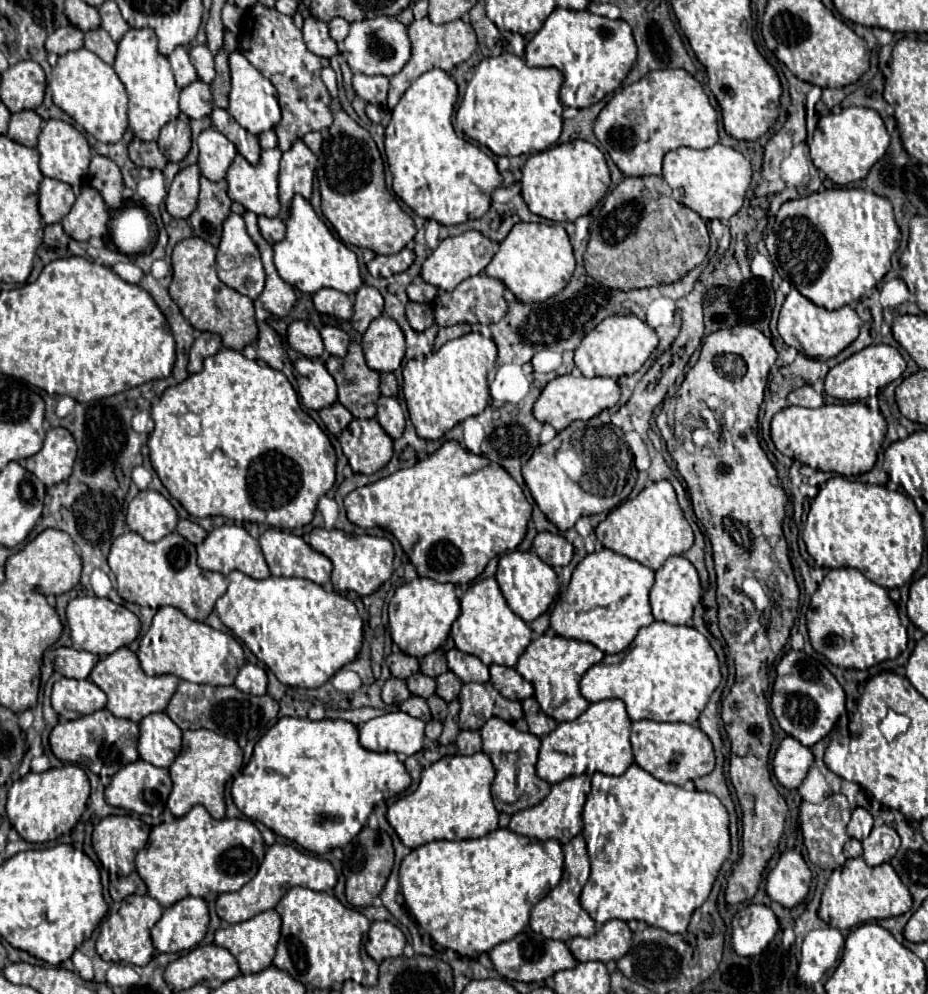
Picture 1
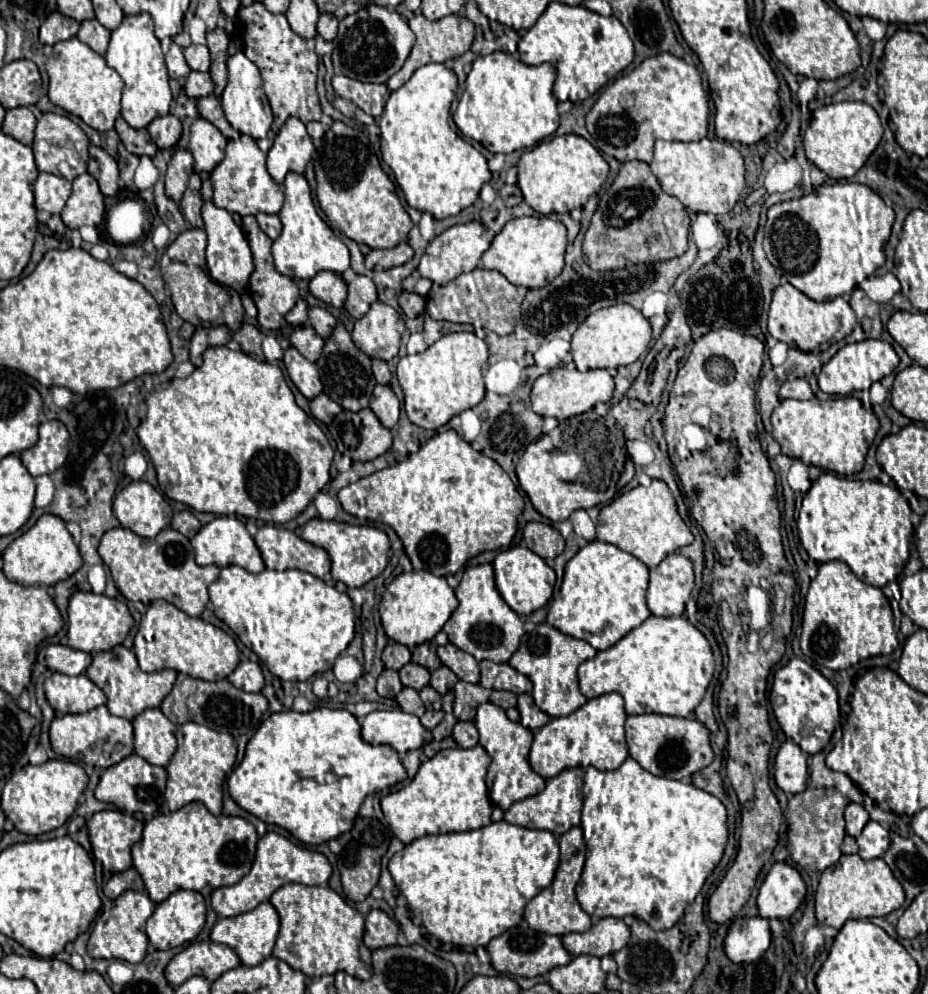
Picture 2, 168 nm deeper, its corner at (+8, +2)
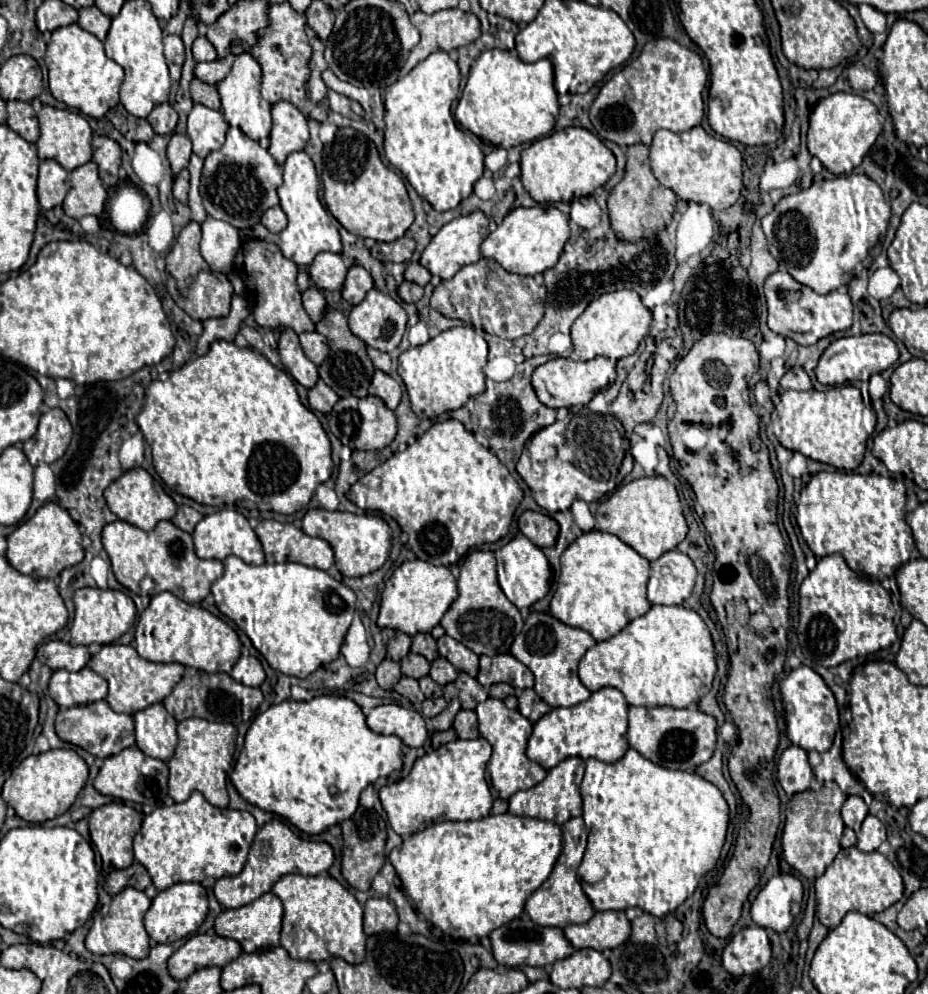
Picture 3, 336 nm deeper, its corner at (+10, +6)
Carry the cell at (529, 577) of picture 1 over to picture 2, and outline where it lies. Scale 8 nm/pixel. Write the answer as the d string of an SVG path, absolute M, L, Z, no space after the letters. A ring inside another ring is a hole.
M515 546L505 552L499 552L497 558L493 560L493 570L495 570L495 586L497 586L499 594L519 616L527 616L527 614L543 608L553 594L555 572L545 564L543 558L539 558L529 548Z

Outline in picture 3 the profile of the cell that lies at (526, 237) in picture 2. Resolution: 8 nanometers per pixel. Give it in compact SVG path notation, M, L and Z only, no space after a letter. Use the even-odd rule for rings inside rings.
M533 206L533 208L513 208L503 222L481 242L481 254L485 258L497 260L507 272L535 276L549 268L553 268L563 252L565 242L569 240L569 218L549 206Z

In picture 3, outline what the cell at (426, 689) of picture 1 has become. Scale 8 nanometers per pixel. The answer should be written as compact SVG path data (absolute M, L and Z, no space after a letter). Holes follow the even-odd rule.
M407 654L403 660L401 660L401 672L405 676L411 676L411 678L423 678L429 674L429 662L425 656L419 656L419 654Z

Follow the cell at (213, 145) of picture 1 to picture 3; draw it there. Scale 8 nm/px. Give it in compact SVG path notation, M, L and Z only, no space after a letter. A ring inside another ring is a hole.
M195 104L187 118L187 134L193 142L193 152L205 158L209 152L223 146L227 122L219 110Z

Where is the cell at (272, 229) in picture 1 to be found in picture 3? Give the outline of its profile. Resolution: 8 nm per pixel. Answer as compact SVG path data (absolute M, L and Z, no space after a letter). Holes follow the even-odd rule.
M275 206L271 210L267 210L261 218L261 224L269 230L269 232L281 232L287 226L287 216L281 210L281 206Z

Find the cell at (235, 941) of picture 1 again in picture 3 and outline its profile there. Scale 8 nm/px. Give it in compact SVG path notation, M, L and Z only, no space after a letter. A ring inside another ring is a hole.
M267 892L267 894L263 894L261 898L257 898L255 902L247 904L247 906L233 908L233 910L223 910L215 918L215 930L217 930L219 936L237 940L243 946L245 952L255 952L259 948L279 946L281 918L283 918L283 904L281 904L281 900L273 892Z

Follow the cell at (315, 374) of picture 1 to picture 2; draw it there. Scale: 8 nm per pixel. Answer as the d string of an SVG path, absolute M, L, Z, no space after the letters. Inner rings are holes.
M293 346L289 350L285 350L283 362L285 362L285 368L287 368L291 382L299 388L299 392L307 400L313 400L315 396L321 394L323 384L319 380L319 372L317 372L317 366L313 362L303 358Z

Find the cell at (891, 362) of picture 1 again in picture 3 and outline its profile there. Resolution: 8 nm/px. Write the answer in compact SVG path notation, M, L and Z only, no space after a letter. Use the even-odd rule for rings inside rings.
M885 334L845 336L845 338L837 338L835 342L831 342L825 348L825 352L821 354L819 364L815 368L815 374L821 384L829 384L829 386L855 382L855 380L869 380L871 374L879 374L879 372L887 370L889 366L893 366L897 362L897 358L899 358L897 344Z

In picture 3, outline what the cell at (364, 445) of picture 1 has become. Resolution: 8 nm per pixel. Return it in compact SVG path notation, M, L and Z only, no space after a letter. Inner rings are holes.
M347 396L333 406L329 414L329 430L353 450L381 450L393 442L397 420L383 400L377 400L377 418L365 420L359 412L359 398Z

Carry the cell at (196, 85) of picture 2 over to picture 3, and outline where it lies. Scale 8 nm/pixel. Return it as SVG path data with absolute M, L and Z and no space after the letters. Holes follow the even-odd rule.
M229 54L226 58L221 58L221 60L199 62L195 66L195 76L199 80L207 82L207 84L217 84L217 82L221 82L229 74L229 70L233 66L234 57L234 55Z

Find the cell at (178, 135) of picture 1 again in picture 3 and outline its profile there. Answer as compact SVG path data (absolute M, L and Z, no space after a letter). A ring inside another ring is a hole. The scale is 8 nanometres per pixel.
M163 102L153 108L153 112L147 116L147 120L157 134L173 134L175 124L177 124L177 112L167 102Z

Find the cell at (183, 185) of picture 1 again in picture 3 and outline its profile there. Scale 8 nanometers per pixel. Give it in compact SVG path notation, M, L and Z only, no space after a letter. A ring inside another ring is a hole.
M173 134L167 146L167 158L171 162L173 174L179 174L183 168L187 168L191 156L191 140L187 134Z

